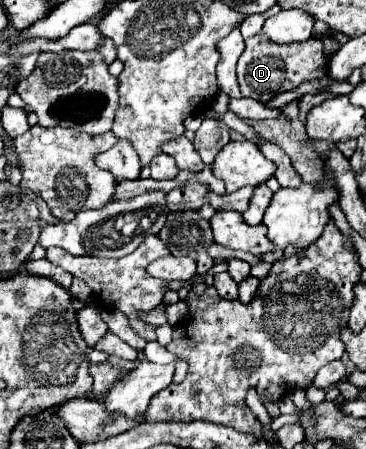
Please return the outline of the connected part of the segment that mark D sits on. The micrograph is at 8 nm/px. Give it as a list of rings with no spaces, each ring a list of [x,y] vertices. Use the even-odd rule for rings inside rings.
[[[263,36],[245,40],[245,52],[237,64],[237,80],[241,94],[259,102],[269,100],[273,94],[297,88],[303,80],[321,78],[327,74],[327,60],[323,58],[323,44],[317,38],[295,44],[273,44]]]

